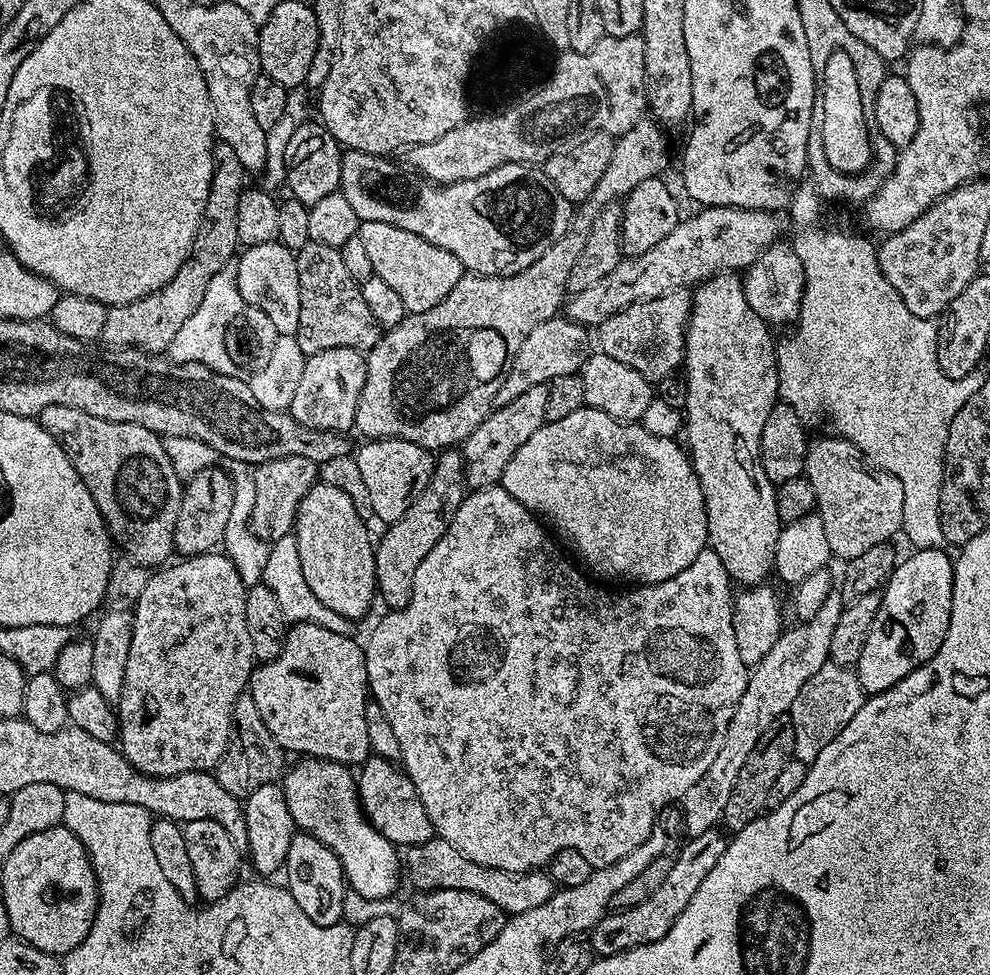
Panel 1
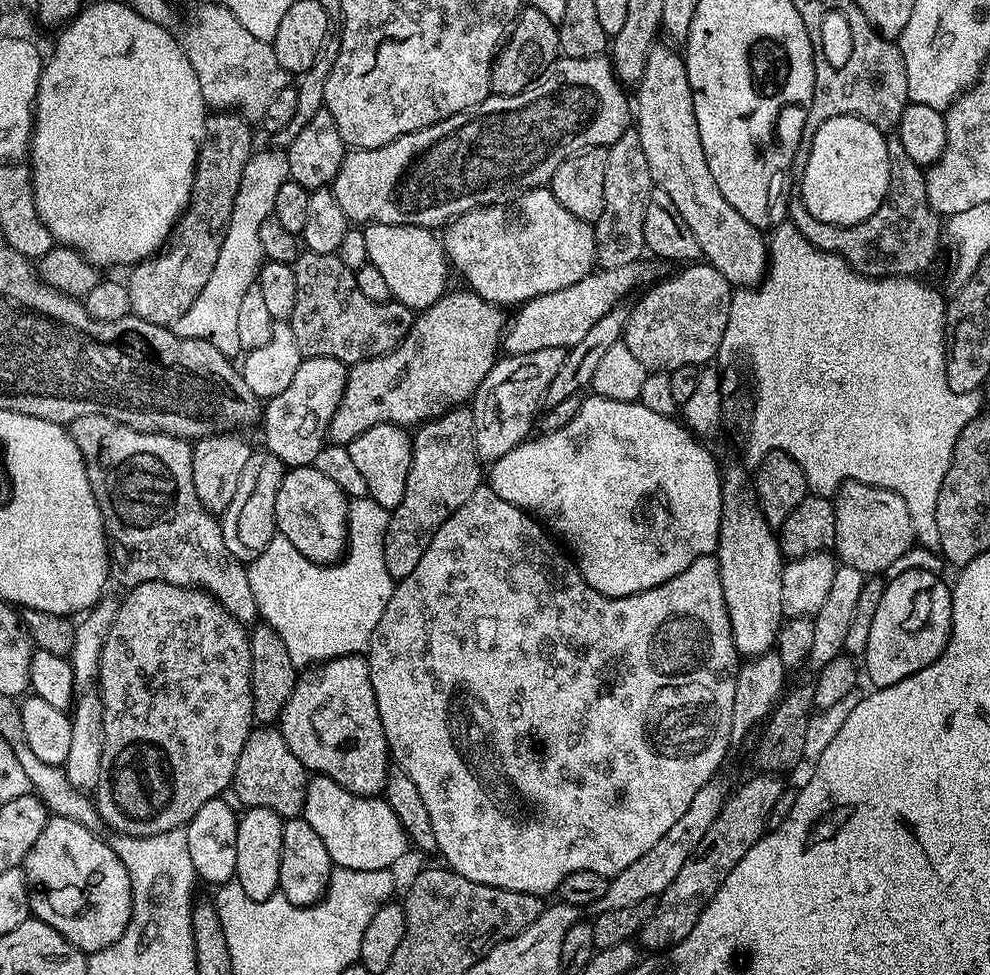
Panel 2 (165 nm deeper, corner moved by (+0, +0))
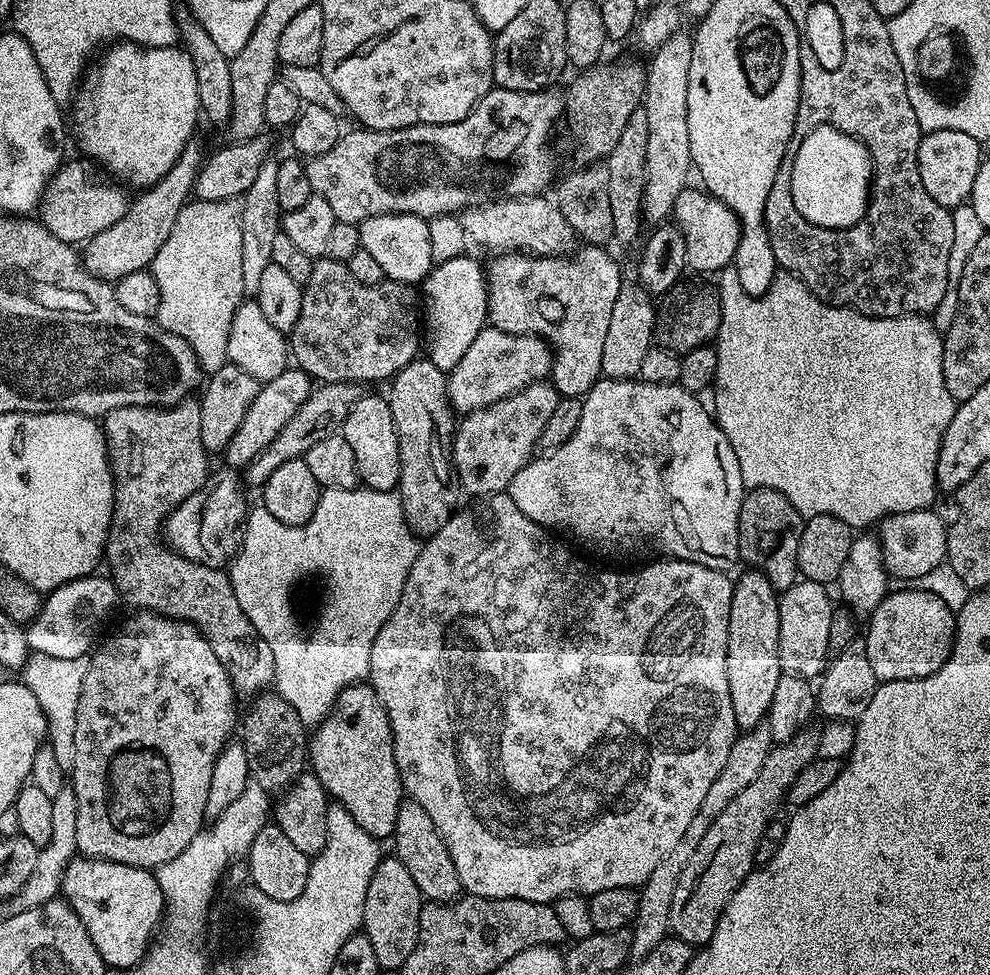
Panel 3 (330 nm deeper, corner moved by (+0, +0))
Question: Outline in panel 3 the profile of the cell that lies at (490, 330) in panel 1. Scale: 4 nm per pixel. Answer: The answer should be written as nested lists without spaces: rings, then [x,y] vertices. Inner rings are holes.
[[[321,383],[308,395],[306,402],[302,402],[302,406],[298,406],[294,418],[290,418],[290,422],[286,422],[286,426],[282,426],[282,430],[278,430],[274,442],[270,442],[270,446],[266,446],[266,450],[262,450],[260,456],[251,460],[247,468],[243,469],[242,476],[245,476],[250,483],[262,486],[268,481],[270,474],[274,474],[274,470],[278,470],[278,466],[303,458],[310,450],[310,446],[322,442],[322,438],[337,435],[343,429],[354,402],[358,402],[361,394],[362,388],[359,384]]]

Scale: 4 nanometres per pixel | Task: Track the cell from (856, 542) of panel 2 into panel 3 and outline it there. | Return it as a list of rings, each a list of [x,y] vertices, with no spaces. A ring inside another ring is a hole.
[[[936,510],[923,512],[896,512],[879,521],[878,539],[880,551],[889,577],[907,582],[910,578],[922,578],[945,563],[948,555],[948,529],[946,520]]]

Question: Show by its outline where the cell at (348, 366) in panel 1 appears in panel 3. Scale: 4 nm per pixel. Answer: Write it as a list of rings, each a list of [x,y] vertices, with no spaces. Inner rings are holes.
[[[288,366],[272,381],[261,383],[258,398],[250,402],[250,410],[246,410],[246,418],[242,418],[242,426],[238,426],[234,438],[230,438],[230,442],[224,447],[222,459],[237,470],[247,468],[251,460],[258,458],[260,452],[266,450],[270,442],[274,442],[278,430],[282,430],[282,426],[286,426],[286,422],[294,418],[298,406],[302,406],[302,402],[306,402],[306,398],[313,391],[312,377],[307,376],[302,369],[295,366]]]

